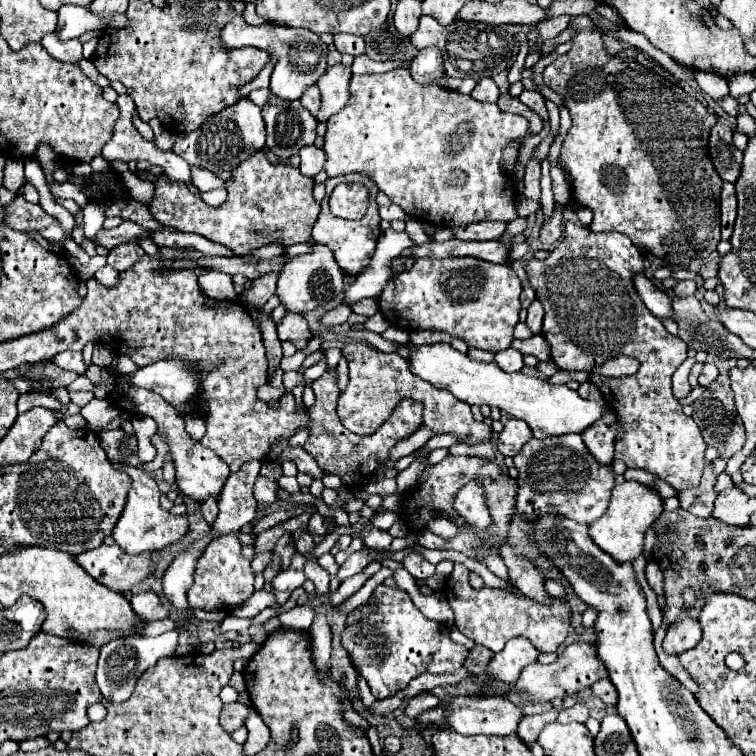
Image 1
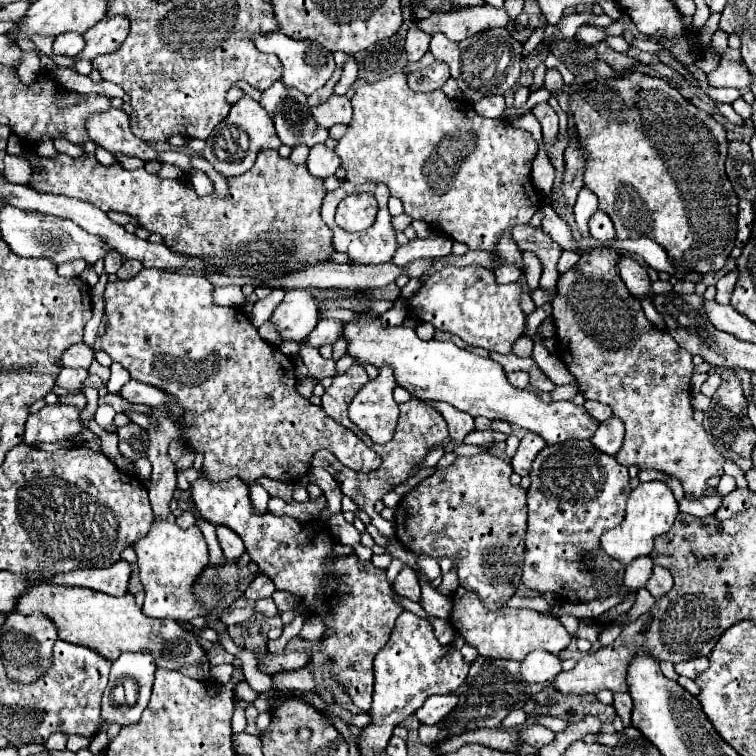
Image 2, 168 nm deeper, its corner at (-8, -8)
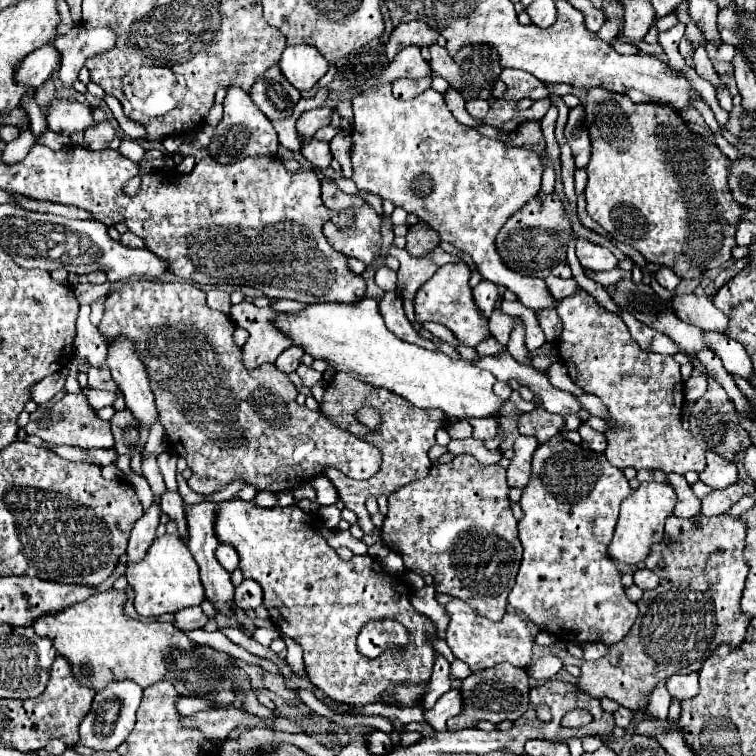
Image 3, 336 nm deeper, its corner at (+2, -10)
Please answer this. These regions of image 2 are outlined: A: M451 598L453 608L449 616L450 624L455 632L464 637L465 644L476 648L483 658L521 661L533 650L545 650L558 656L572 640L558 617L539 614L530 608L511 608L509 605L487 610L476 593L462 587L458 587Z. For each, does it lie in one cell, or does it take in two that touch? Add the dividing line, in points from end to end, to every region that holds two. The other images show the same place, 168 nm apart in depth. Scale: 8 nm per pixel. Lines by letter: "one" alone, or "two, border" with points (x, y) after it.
A: one

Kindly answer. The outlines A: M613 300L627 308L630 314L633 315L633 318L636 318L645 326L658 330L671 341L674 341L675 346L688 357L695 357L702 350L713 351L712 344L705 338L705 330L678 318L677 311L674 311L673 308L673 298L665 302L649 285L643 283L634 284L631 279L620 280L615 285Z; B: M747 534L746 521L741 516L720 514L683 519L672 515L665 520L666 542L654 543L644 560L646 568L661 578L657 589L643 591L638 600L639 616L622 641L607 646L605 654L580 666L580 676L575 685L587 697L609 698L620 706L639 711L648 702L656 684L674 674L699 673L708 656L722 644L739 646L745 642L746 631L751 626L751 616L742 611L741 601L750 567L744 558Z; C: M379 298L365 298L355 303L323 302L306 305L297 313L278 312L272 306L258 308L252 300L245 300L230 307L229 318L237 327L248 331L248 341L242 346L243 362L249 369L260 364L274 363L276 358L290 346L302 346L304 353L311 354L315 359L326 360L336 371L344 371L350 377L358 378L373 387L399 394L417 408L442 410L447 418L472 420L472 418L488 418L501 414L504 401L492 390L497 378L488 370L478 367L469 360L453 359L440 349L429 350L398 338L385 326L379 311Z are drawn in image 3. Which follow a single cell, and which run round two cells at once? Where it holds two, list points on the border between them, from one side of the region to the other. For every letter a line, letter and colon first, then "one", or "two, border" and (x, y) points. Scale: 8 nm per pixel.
A: one
B: one
C: two, border (285, 313), (277, 316), (274, 320), (293, 342)

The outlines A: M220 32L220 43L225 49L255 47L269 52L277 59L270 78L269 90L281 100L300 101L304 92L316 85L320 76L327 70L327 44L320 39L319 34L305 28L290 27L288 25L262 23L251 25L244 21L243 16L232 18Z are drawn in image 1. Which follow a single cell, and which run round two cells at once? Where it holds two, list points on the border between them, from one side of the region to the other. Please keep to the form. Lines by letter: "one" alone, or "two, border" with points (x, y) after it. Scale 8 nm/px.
A: one

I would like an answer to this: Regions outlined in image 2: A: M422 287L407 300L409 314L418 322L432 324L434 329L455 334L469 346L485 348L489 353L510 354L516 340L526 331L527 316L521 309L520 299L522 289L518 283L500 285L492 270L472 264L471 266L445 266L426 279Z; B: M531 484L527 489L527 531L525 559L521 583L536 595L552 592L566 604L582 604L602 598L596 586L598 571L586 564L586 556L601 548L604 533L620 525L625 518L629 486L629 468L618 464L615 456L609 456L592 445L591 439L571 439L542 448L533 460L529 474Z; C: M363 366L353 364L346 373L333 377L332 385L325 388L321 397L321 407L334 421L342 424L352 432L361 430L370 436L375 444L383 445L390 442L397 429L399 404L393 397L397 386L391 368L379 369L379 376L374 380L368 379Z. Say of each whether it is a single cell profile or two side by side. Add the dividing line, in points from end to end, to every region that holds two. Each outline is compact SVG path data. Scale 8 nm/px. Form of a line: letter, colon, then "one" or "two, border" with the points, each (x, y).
A: one
B: one
C: two, border (369, 381), (353, 396), (347, 407), (349, 418), (360, 429)

